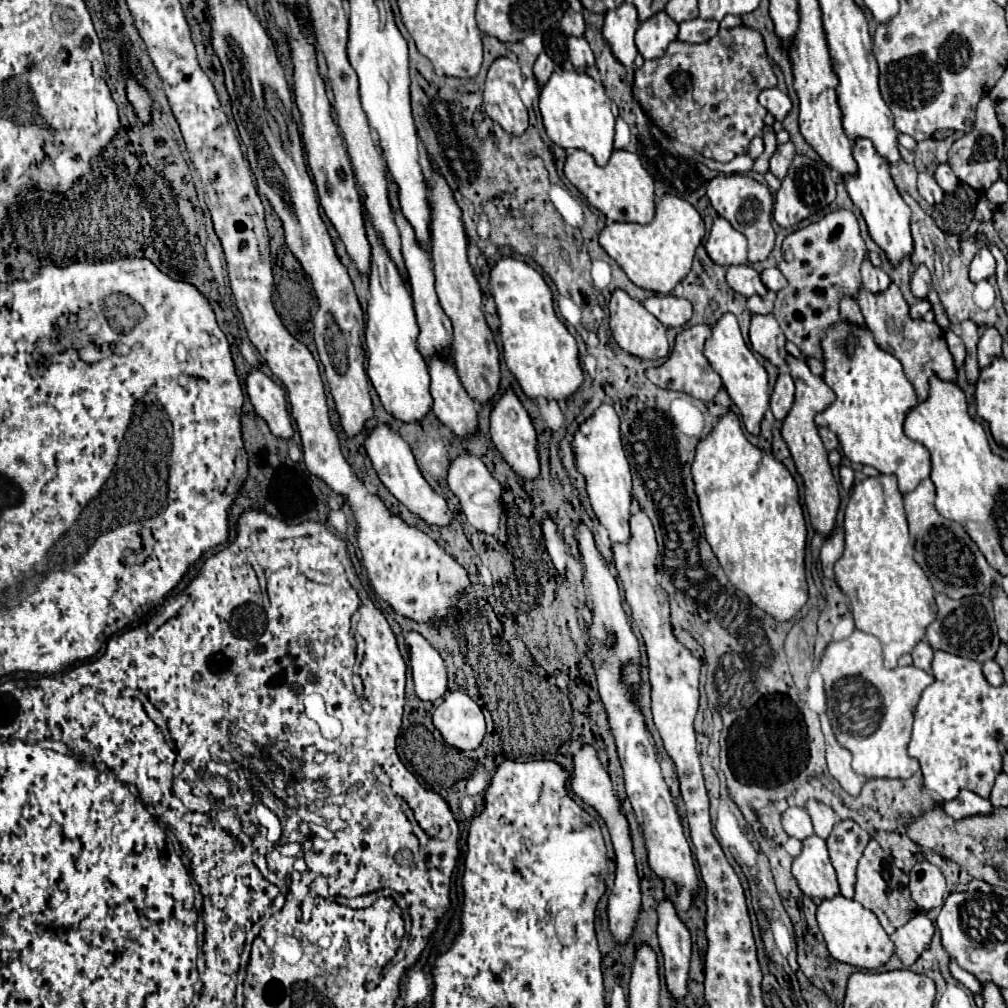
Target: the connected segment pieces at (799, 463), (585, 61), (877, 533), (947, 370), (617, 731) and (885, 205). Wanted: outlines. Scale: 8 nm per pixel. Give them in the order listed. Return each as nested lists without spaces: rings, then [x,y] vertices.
[[[788,354],[786,366],[788,366],[788,372],[790,372],[794,384],[796,384],[796,400],[794,400],[792,410],[784,418],[780,432],[782,432],[782,438],[786,440],[786,444],[790,448],[790,454],[794,458],[796,468],[798,468],[798,474],[804,480],[804,500],[806,500],[806,510],[810,514],[810,522],[812,522],[814,530],[830,536],[834,532],[840,496],[838,496],[838,484],[836,484],[832,470],[830,470],[830,464],[828,464],[828,452],[822,446],[822,440],[820,440],[816,424],[814,424],[814,416],[818,412],[826,410],[836,396],[834,396],[832,388],[828,388],[828,384],[820,376],[814,376],[810,372],[810,368],[806,366],[804,360]]]
[[[570,38],[568,40],[568,56],[576,70],[586,70],[594,66],[594,54],[584,38]]]
[[[872,476],[852,488],[846,504],[844,534],[846,548],[834,564],[836,584],[850,598],[856,628],[876,636],[882,642],[884,666],[896,668],[898,658],[912,652],[924,638],[928,624],[936,618],[936,602],[928,576],[906,552],[910,542],[908,520],[894,476]]]
[[[890,284],[884,292],[878,292],[878,294],[868,292],[862,286],[858,296],[856,296],[856,302],[864,314],[866,326],[874,332],[878,346],[882,350],[894,354],[902,362],[908,380],[916,388],[918,400],[924,400],[928,396],[928,378],[932,374],[938,374],[942,380],[954,380],[956,378],[956,368],[954,368],[952,356],[950,356],[948,346],[946,346],[944,330],[936,322],[926,322],[922,318],[912,320],[908,316],[910,304],[904,300],[904,296],[896,284]]]
[[[578,522],[576,538],[578,538],[580,554],[582,554],[582,564],[584,564],[584,580],[586,580],[590,602],[592,602],[592,622],[584,630],[588,636],[588,658],[594,666],[598,692],[606,706],[610,730],[618,746],[618,758],[624,770],[626,794],[628,794],[628,800],[632,802],[636,820],[644,832],[650,868],[662,880],[672,880],[676,886],[684,884],[690,892],[698,892],[698,880],[696,880],[690,844],[684,836],[682,822],[676,812],[674,800],[670,796],[668,784],[664,780],[652,736],[646,728],[644,714],[638,708],[638,700],[636,700],[636,690],[640,690],[640,682],[642,682],[640,680],[642,658],[640,658],[638,638],[634,636],[628,616],[622,608],[618,582],[610,574],[602,554],[598,552],[594,544],[594,536],[584,522]]]
[[[856,140],[856,144],[852,146],[852,154],[858,164],[858,172],[852,176],[844,176],[846,190],[848,190],[854,206],[860,208],[860,212],[868,224],[868,232],[870,232],[872,240],[886,252],[888,260],[896,266],[904,256],[910,256],[910,252],[912,252],[910,208],[902,200],[900,192],[896,190],[888,164],[884,164],[884,160],[880,160],[880,154],[876,152],[876,148],[872,148],[870,140]]]

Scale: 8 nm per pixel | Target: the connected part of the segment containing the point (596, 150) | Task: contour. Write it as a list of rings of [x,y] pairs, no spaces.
[[[584,72],[552,74],[540,92],[540,112],[548,138],[564,150],[584,150],[596,164],[608,164],[614,152],[614,114],[604,86]]]

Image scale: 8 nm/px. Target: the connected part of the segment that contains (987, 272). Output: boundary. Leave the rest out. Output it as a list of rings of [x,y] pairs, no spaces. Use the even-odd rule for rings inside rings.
[[[982,246],[978,250],[978,254],[974,256],[974,260],[970,262],[970,280],[980,282],[980,280],[994,276],[994,272],[996,272],[996,260],[990,254],[990,250],[986,246]]]

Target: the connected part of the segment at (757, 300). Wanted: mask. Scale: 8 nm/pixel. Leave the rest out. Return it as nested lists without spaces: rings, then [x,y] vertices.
[[[768,292],[766,296],[750,296],[748,298],[748,308],[752,314],[770,314],[772,312],[772,306],[774,306],[774,298],[776,298],[776,292]]]

